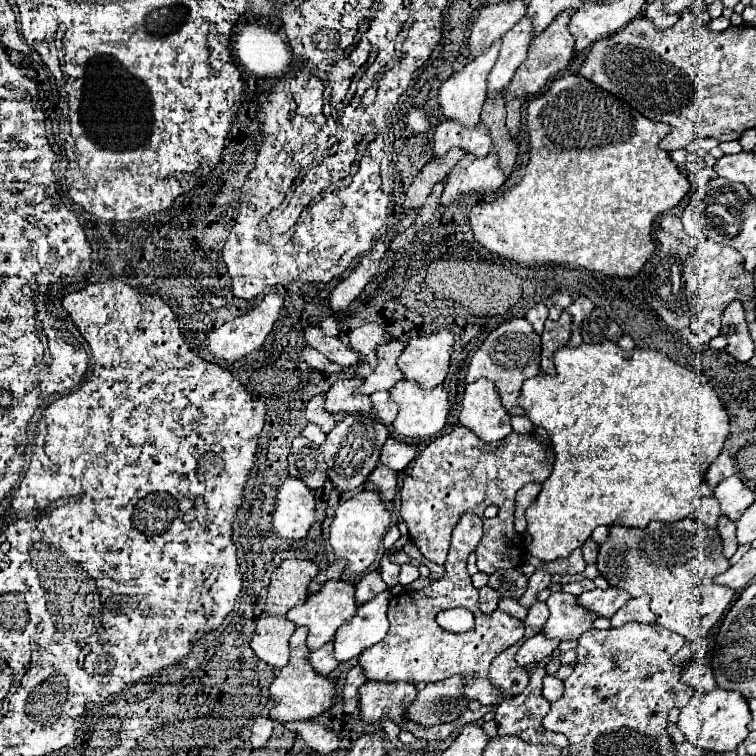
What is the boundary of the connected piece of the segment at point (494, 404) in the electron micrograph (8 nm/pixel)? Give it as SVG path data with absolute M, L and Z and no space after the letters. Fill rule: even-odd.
M480 379L466 387L458 419L460 425L474 431L486 443L500 441L512 433L510 415L500 403L496 387L488 379Z

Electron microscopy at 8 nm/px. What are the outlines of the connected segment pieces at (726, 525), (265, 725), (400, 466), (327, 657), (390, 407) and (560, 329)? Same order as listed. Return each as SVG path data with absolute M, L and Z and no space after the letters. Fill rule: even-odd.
M722 515L720 521L718 521L718 533L720 533L722 543L724 543L724 555L728 555L728 559L730 559L730 557L736 553L736 549L738 549L738 541L736 541L736 523Z
M260 716L260 719L256 719L256 723L252 727L252 746L264 747L269 741L274 723L269 717Z
M390 437L384 443L382 453L380 453L380 461L398 473L404 471L414 457L416 457L416 447L404 443L404 441L398 441L396 437Z
M328 641L324 647L312 651L310 661L312 661L312 667L316 671L320 671L322 675L328 675L330 671L334 671L340 665L340 661L334 659L334 643L332 641Z
M376 391L376 393L370 395L370 399L372 399L372 413L384 425L390 425L396 419L396 413L398 413L398 405L390 399L390 393L388 391Z
M568 311L560 315L558 321L548 319L544 333L542 333L542 371L548 375L556 373L554 367L554 351L564 347L570 339L570 329L572 329L572 317Z

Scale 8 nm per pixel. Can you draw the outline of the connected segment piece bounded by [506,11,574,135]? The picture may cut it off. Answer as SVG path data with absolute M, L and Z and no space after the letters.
M562 11L540 35L534 37L526 63L518 67L516 75L512 77L512 81L506 89L506 111L508 111L506 125L508 125L512 135L518 135L518 129L520 129L520 119L522 119L522 113L520 113L522 111L522 99L520 97L538 95L548 85L550 77L556 75L558 71L562 71L568 65L568 61L574 57L574 39L572 39L572 33L568 31L570 15L572 15L572 11Z

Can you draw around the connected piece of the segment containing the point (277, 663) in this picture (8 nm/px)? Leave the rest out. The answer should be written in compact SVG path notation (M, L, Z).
M288 559L284 561L274 573L272 573L272 581L268 587L268 599L266 599L266 609L262 611L262 615L258 617L256 623L256 631L252 637L252 649L256 651L256 655L272 665L272 667L284 667L288 663L288 639L292 637L296 625L292 621L286 619L286 613L296 607L302 605L308 599L308 583L318 575L318 565L312 561L300 561L300 559Z

